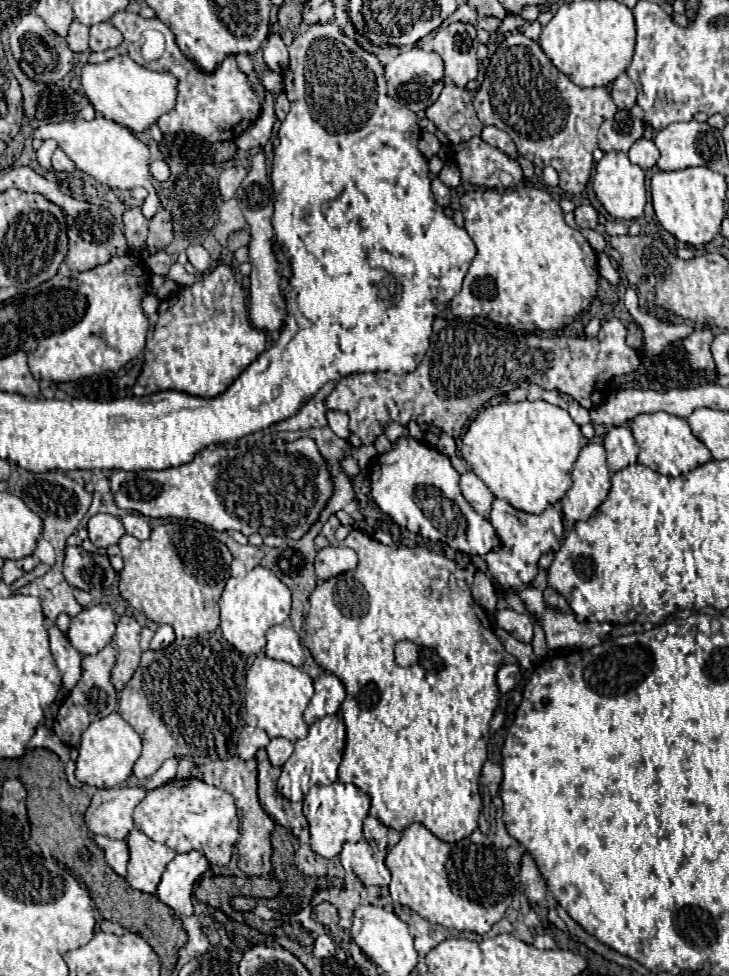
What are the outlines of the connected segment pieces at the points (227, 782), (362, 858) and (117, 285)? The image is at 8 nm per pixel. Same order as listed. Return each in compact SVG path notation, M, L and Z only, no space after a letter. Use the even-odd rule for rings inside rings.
M238 756L226 758L226 760L216 760L210 764L204 764L202 768L204 782L214 784L218 788L224 788L236 802L238 816L240 816L240 838L236 842L238 848L238 868L246 876L268 876L272 872L270 866L270 856L272 856L272 844L270 844L270 834L274 830L274 820L262 810L258 802L258 792L256 792L256 760L240 760Z
M365 839L357 843L346 843L339 854L340 862L352 864L356 876L366 886L388 886L391 881L391 874L385 865L385 859L380 860L372 846Z
M132 252L112 256L108 264L80 272L76 282L78 290L88 298L86 316L80 324L42 338L38 348L28 354L28 368L36 380L74 382L100 372L116 372L144 350L150 326L142 310L142 298L148 294L148 272L144 262ZM98 336L104 340L94 340Z

